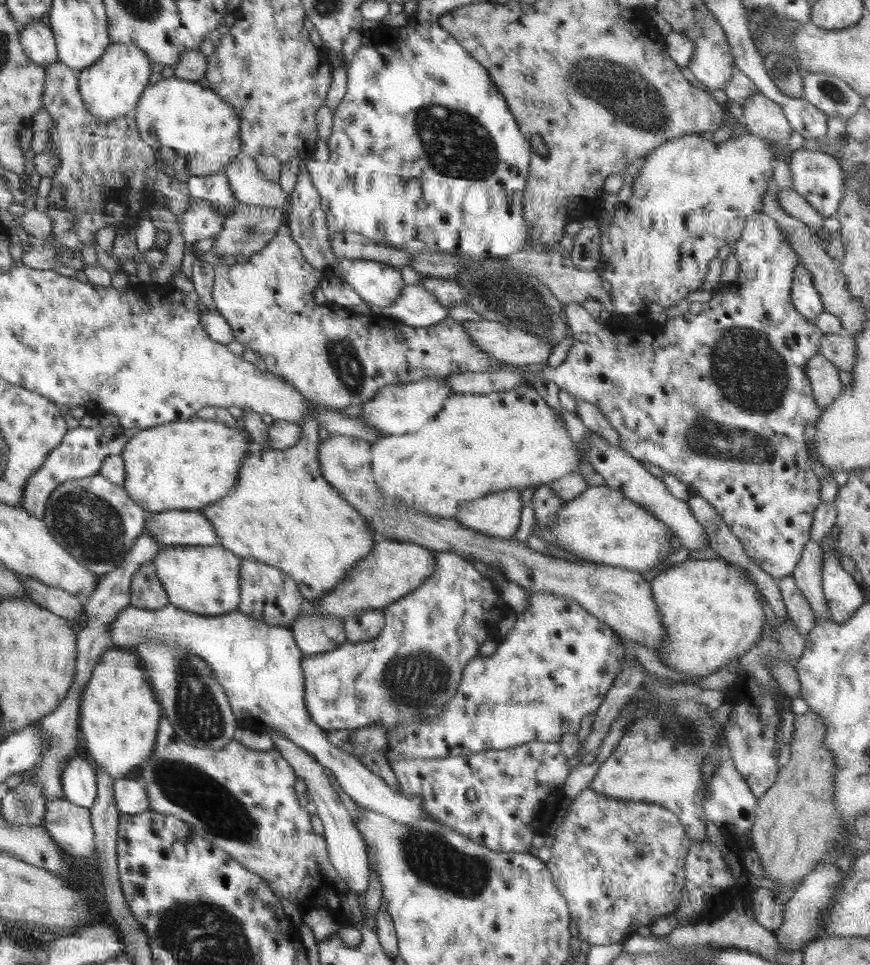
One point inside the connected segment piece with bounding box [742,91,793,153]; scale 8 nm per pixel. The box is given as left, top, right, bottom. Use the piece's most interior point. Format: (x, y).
(763, 117)

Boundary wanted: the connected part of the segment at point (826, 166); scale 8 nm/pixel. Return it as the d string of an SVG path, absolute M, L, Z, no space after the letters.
M801 148L790 154L788 166L792 173L793 189L803 196L806 202L822 215L823 219L835 215L845 194L844 176L836 157L832 153Z

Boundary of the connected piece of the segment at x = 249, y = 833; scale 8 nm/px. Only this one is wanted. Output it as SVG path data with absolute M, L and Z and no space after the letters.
M162 718L156 748L138 778L146 787L150 809L188 822L196 835L216 844L233 855L242 866L261 875L280 898L289 899L304 911L326 909L342 925L353 925L366 931L366 912L358 906L357 894L333 866L325 838L312 832L310 814L298 806L294 794L296 774L281 751L274 748L269 751L250 750L236 740L217 751L192 746L177 735L176 728L166 718Z

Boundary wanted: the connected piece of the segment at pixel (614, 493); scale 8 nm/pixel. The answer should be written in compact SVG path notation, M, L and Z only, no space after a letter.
M608 485L589 486L580 497L562 505L553 523L549 524L551 542L562 550L592 563L622 567L647 576L658 573L655 566L672 553L672 532L646 508Z

